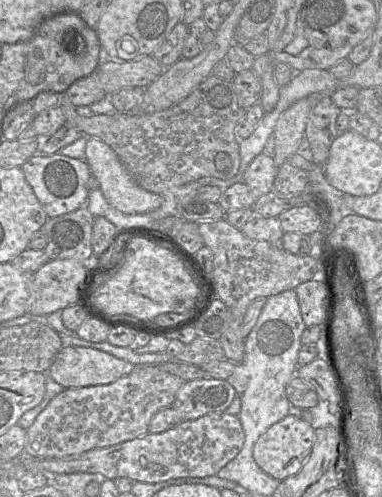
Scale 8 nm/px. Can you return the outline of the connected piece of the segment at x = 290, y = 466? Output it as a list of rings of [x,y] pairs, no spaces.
[[[287,415],[259,436],[253,446],[253,458],[265,473],[282,481],[301,469],[310,455],[314,440],[315,429],[310,423],[295,415]]]

